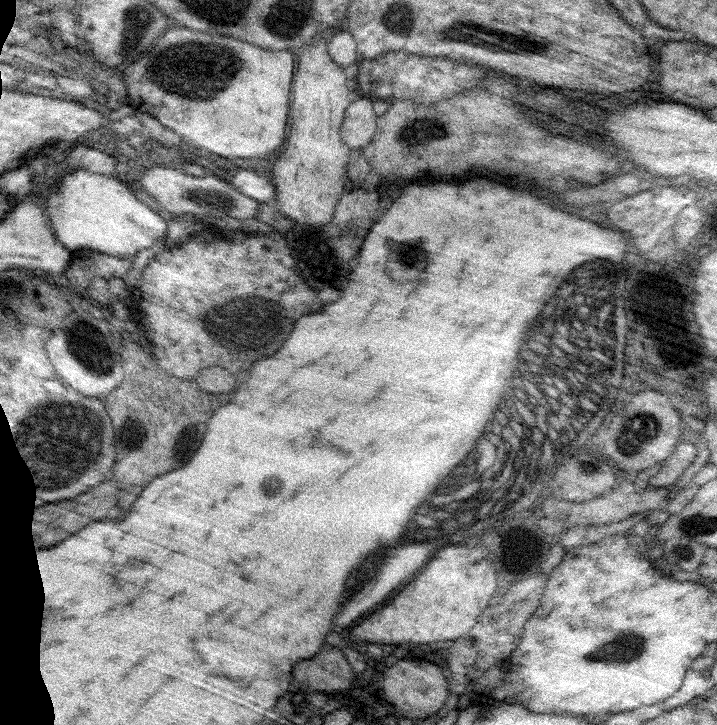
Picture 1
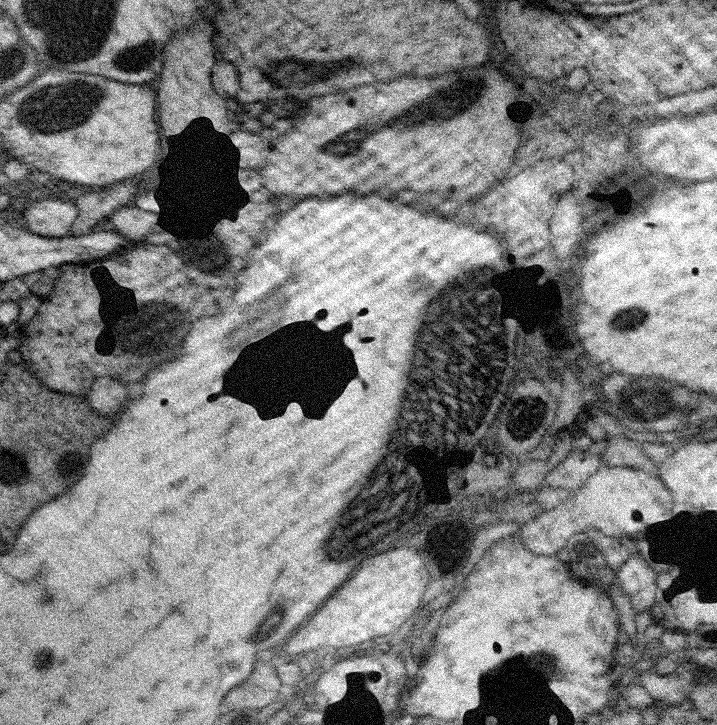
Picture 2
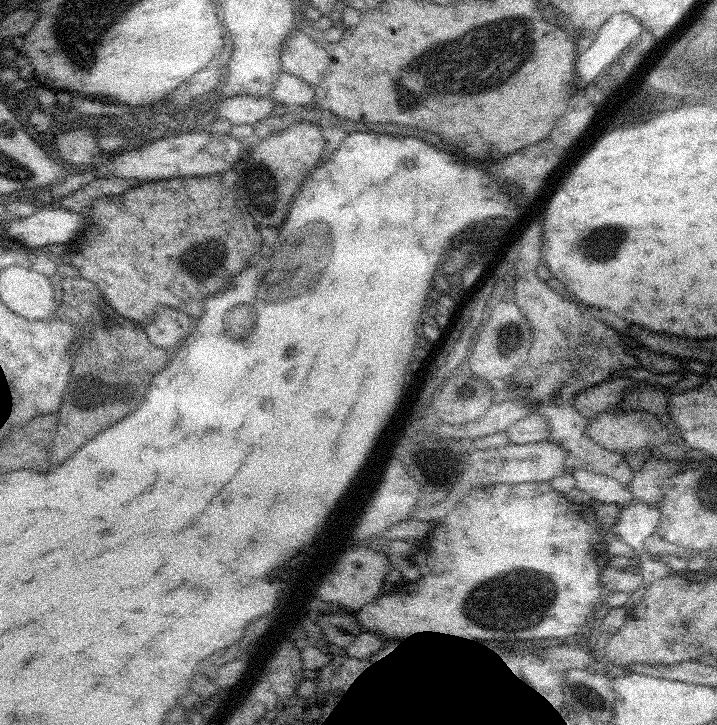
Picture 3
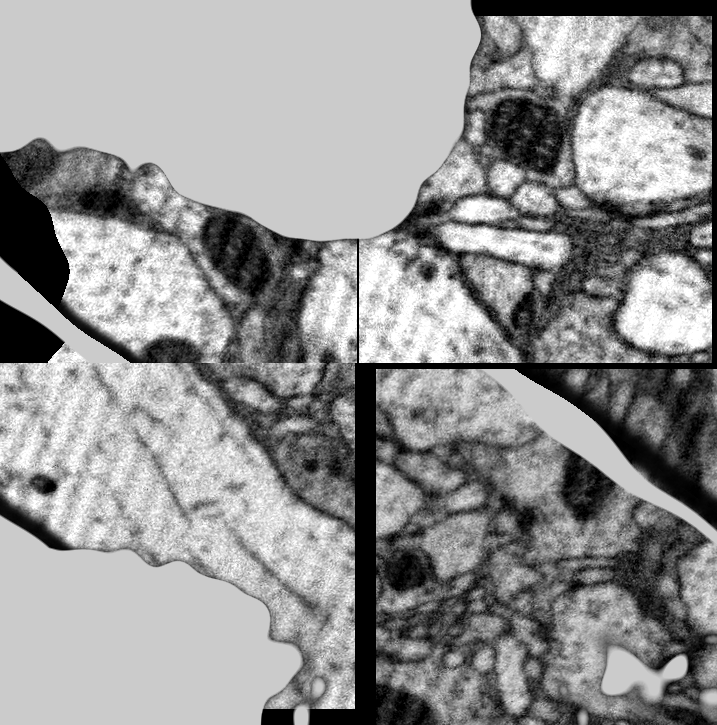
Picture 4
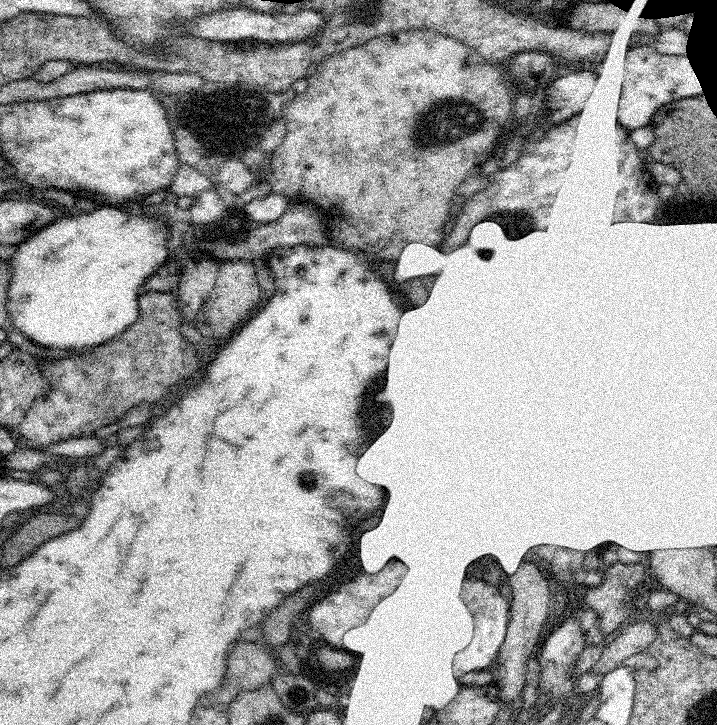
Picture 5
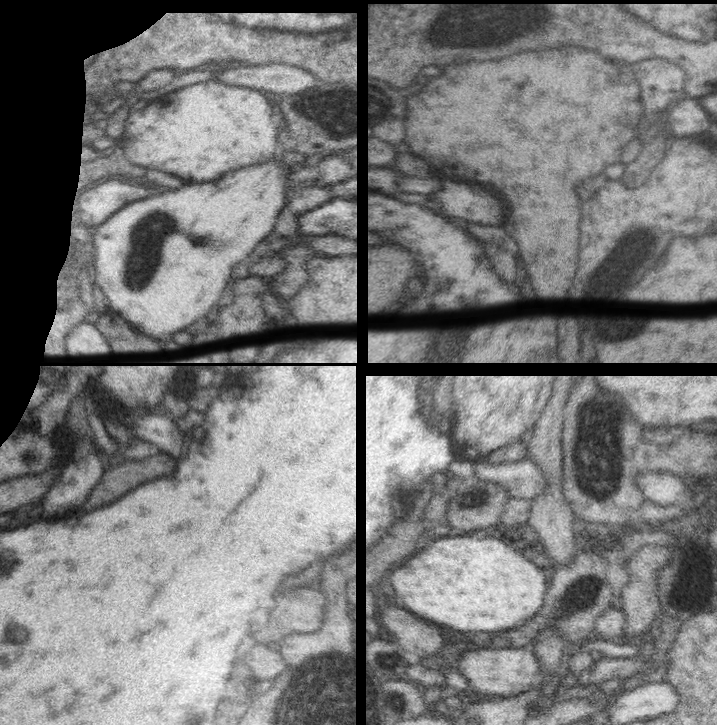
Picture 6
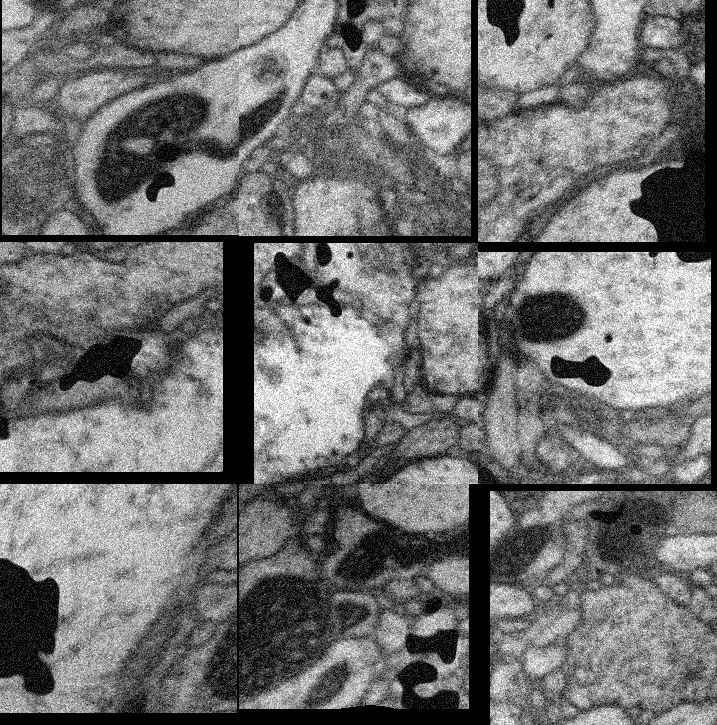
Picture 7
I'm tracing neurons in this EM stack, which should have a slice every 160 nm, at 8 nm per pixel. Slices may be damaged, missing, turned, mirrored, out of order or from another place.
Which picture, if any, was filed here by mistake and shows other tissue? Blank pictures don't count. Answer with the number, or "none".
none

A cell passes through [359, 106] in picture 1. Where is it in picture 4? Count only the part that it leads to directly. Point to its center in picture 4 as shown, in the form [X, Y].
[501, 178]

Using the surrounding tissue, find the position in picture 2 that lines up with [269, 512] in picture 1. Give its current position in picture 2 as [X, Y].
[182, 544]

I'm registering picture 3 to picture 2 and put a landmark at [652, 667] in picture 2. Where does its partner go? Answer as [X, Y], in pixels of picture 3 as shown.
[648, 581]

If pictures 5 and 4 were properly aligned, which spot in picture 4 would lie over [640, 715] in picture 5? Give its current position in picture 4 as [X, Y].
[499, 710]

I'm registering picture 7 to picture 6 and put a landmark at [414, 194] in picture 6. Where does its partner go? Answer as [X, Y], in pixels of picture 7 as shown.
[371, 99]

